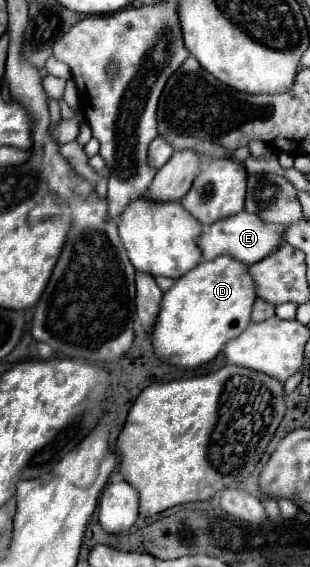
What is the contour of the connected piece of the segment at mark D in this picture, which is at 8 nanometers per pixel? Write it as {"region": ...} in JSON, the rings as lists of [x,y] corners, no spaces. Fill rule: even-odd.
{"region":[[[218,256],[216,260],[204,260],[164,294],[156,326],[152,330],[154,350],[162,360],[182,366],[196,368],[216,358],[220,348],[240,336],[250,326],[252,306],[256,302],[256,286],[248,266],[232,256]]]}

